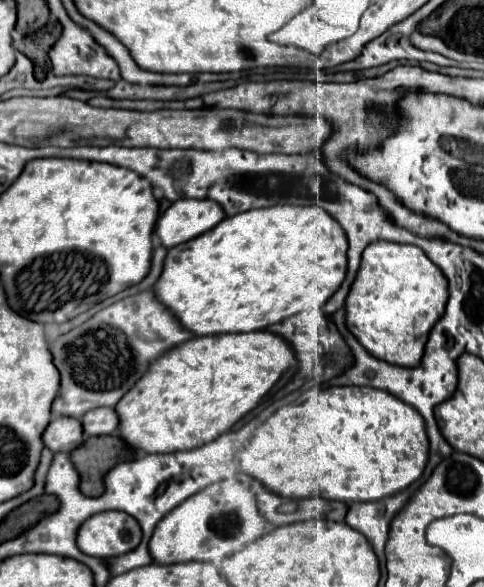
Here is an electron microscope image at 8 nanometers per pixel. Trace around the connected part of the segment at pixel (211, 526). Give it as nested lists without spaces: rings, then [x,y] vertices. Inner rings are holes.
[[[235,478],[219,480],[209,488],[183,500],[169,516],[163,516],[149,542],[149,554],[157,564],[177,564],[177,562],[211,562],[221,566],[225,556],[231,556],[245,548],[249,542],[263,536],[269,522],[261,516],[257,508],[257,498],[251,488]],[[235,514],[237,514],[237,534],[235,534]]]

